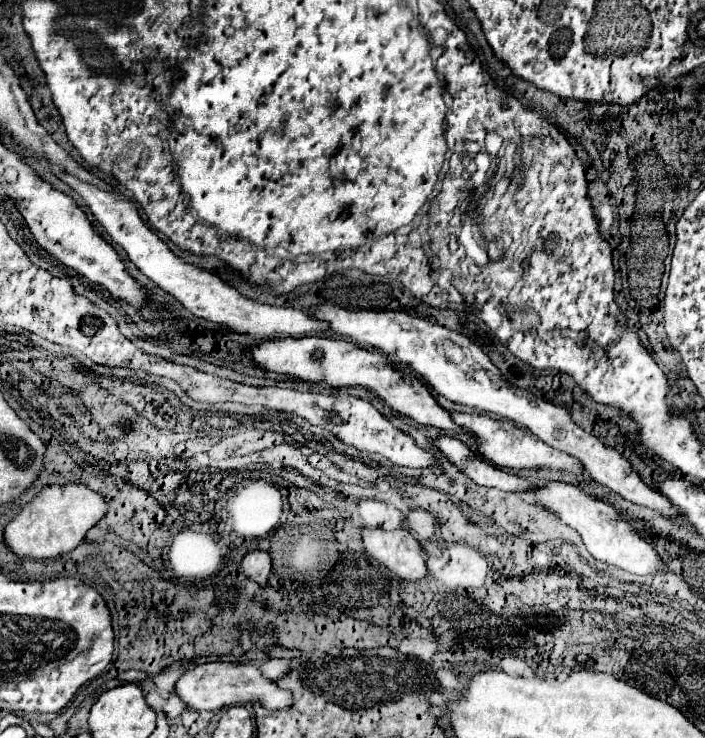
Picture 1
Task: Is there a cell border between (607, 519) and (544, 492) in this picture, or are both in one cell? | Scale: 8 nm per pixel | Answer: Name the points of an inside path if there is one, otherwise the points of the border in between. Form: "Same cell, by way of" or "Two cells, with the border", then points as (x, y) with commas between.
Same cell, by way of (602, 518)

